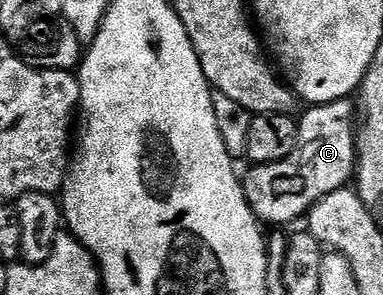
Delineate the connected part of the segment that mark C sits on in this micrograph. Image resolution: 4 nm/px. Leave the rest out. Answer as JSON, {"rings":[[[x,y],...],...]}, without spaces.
{"rings":[[[352,100],[332,101],[330,105],[314,105],[302,112],[297,126],[297,146],[287,159],[270,165],[253,165],[249,174],[244,174],[243,184],[245,198],[251,207],[251,211],[258,221],[269,227],[285,227],[292,221],[297,221],[306,216],[310,209],[315,207],[327,195],[331,195],[337,189],[344,189],[354,180],[355,166],[357,164],[357,133],[355,122],[359,113]]]}

